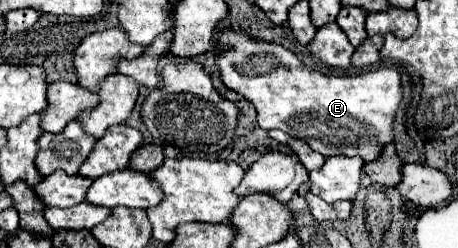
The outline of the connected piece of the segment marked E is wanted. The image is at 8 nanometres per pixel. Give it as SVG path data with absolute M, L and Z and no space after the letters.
M223 29L217 35L219 43L225 47L225 65L219 65L223 83L245 95L255 109L257 109L257 121L261 129L281 129L293 137L299 137L311 145L313 151L333 157L333 155L345 155L355 157L359 155L363 161L375 161L381 157L383 147L387 143L395 141L393 135L393 123L397 117L397 109L403 101L403 83L401 73L395 69L377 69L367 71L361 75L343 75L343 77L329 77L315 69L309 69L301 59L297 59L295 53L281 45L253 41L247 35L233 33L231 29Z

